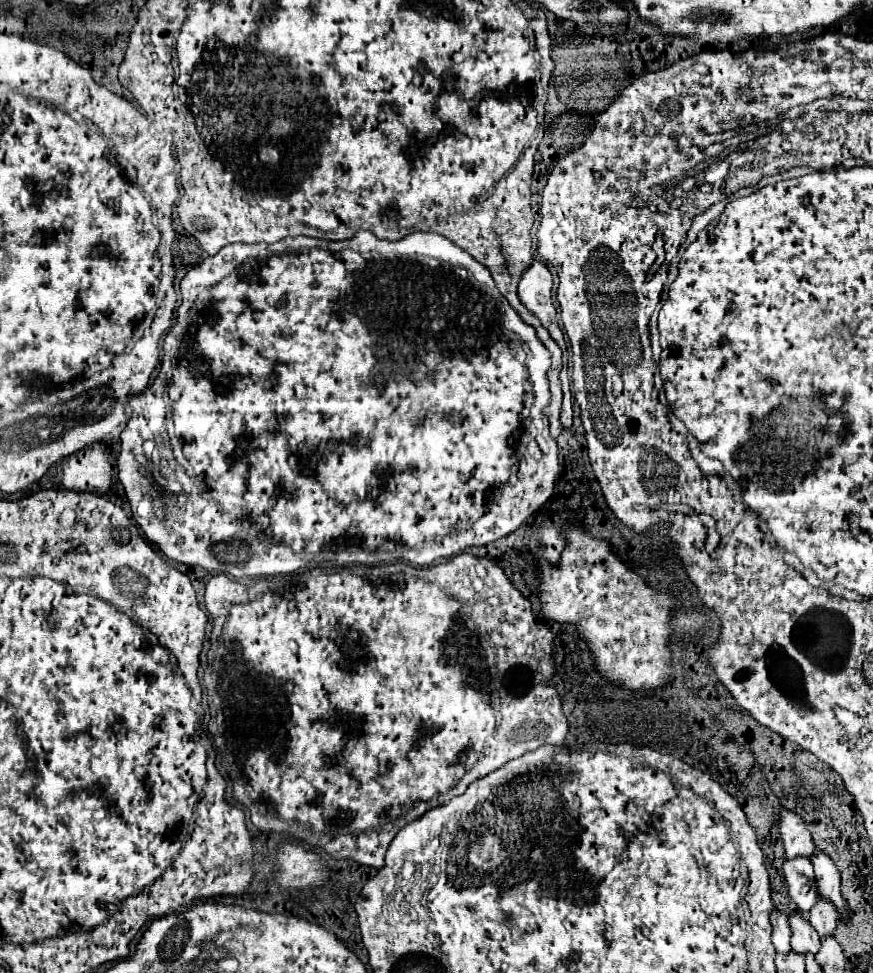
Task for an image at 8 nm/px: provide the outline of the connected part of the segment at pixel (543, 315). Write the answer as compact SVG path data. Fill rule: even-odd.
M535 260L531 268L523 274L519 282L519 300L531 314L535 314L541 320L541 324L549 330L551 338L555 338L555 342L561 346L563 354L567 354L563 332L559 330L557 320L555 320L553 276L543 262Z

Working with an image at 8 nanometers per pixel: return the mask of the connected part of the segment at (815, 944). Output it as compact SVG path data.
M793 912L789 914L789 928L791 928L791 948L795 952L807 954L819 952L819 934L811 926L811 922L803 916L803 912Z

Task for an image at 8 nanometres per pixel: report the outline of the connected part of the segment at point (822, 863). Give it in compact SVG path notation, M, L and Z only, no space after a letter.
M815 850L813 858L811 858L813 866L815 866L815 878L817 878L817 890L821 894L827 894L827 898L831 898L841 914L841 918L847 914L847 904L841 898L839 892L839 870L835 866L835 862L823 852L823 850Z

